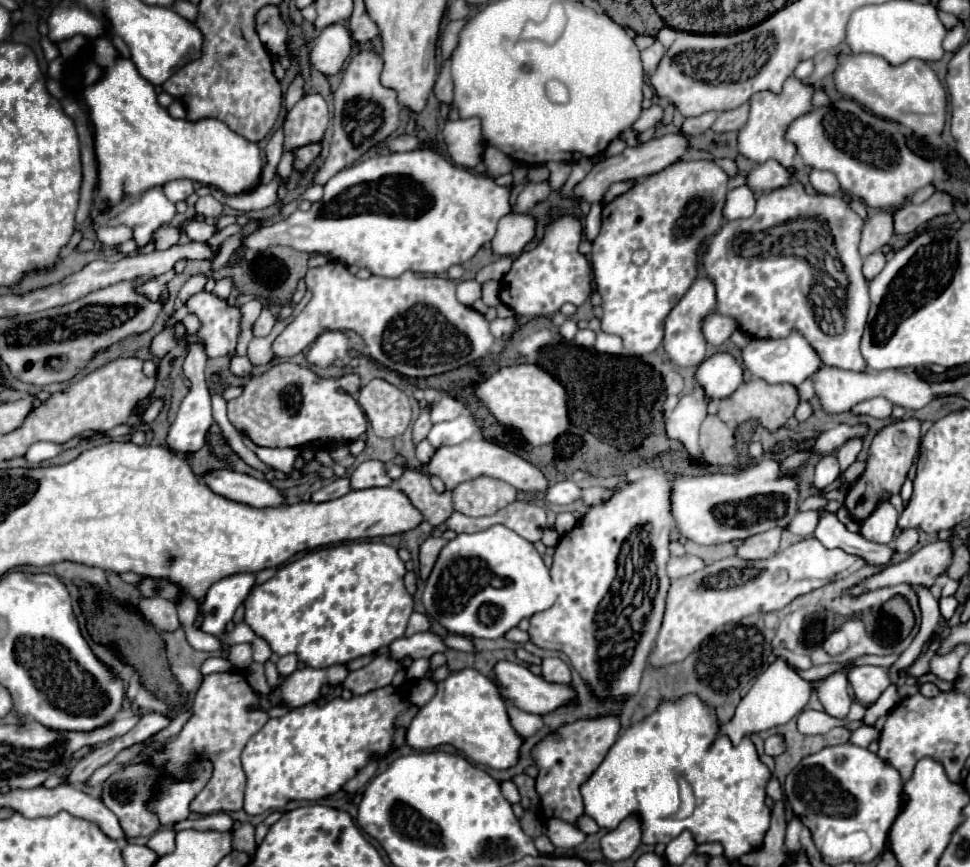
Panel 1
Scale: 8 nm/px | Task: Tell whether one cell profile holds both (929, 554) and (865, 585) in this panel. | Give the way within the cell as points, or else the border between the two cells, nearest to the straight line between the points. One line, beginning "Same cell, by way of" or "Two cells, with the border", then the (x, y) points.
Same cell, by way of (897, 573)

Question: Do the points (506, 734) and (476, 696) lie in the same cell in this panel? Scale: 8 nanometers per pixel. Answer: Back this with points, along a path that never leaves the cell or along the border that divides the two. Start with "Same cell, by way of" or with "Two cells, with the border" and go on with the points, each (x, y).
Same cell, by way of (487, 714)

